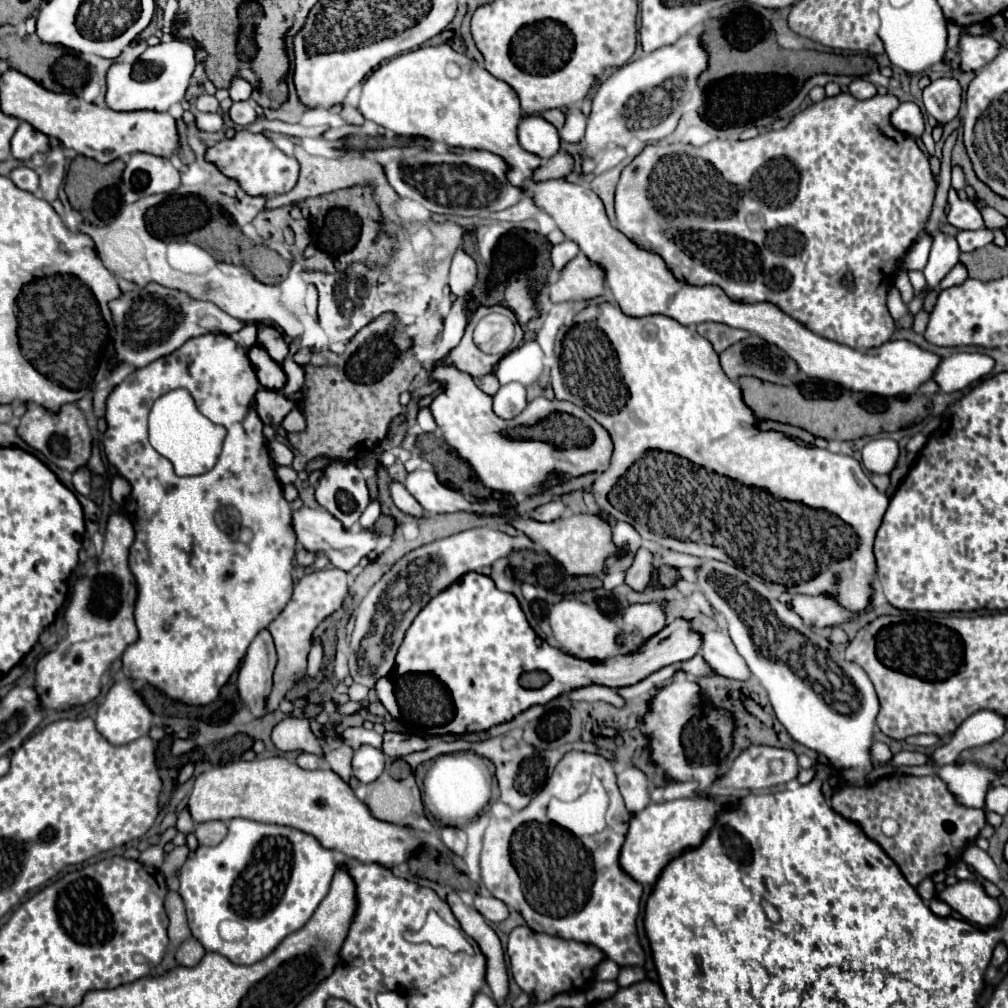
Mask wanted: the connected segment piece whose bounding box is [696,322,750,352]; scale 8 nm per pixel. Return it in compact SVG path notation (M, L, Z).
M704 322L704 324L698 324L698 334L704 336L706 340L712 342L714 350L716 352L722 352L726 350L728 346L748 338L750 334L746 330L738 330L738 328L730 328L726 324L716 324L716 322Z

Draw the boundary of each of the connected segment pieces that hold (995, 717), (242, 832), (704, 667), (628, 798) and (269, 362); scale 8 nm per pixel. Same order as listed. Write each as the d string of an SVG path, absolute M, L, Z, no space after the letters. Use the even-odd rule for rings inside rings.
M978 710L968 716L958 730L952 734L952 740L940 746L932 758L938 766L952 764L964 748L982 746L998 740L1006 732L1006 718L996 710Z
M234 818L228 822L228 836L218 846L198 846L198 850L188 856L188 860L180 868L178 894L186 904L188 926L192 930L192 936L204 946L206 952L218 952L234 964L254 964L272 954L274 948L288 934L296 932L310 920L310 916L326 896L334 872L334 852L324 848L312 834L304 834L290 826ZM222 920L242 922L248 930L246 938L238 942L222 940L216 932Z
M695 655L682 662L681 669L695 677L709 677L715 674L715 671L705 662L701 655Z
M632 766L618 772L618 790L628 812L632 814L640 812L648 804L648 780L640 770Z
M254 346L248 350L250 362L256 370L256 376L260 380L260 384L268 390L282 390L286 384L286 374L282 370L282 366L278 362L274 362L266 350L262 350L260 346Z

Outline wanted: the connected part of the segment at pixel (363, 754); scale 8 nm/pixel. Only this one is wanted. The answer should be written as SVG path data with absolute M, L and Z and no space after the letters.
M360 746L356 752L354 752L354 760L352 760L352 770L354 770L354 776L368 784L368 782L374 782L382 770L384 770L384 752L380 748L374 748L374 746Z

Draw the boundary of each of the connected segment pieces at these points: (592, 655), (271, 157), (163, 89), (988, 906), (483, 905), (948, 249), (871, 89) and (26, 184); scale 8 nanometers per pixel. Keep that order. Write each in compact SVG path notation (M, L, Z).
M561 600L550 606L547 620L554 638L560 642L560 648L576 658L604 660L604 658L614 656L620 650L620 646L614 640L620 634L620 628L608 618L604 618L597 605L592 608L592 605L582 604L578 600Z
M238 132L234 138L226 138L216 142L212 148L208 148L206 152L206 160L214 162L226 176L236 178L240 182L240 186L252 194L284 194L288 190L294 188L296 180L298 180L298 160L286 156L284 152L280 152L266 136L262 134L252 134L252 132Z
M172 40L148 48L134 64L114 62L106 72L106 104L112 110L154 110L166 112L172 104L184 100L190 76L196 68L190 44Z
M956 882L954 886L946 886L938 898L956 910L966 922L980 928L988 928L1000 918L998 900L990 898L980 882Z
M476 896L474 898L474 908L488 920L488 922L504 922L508 918L508 906L504 902L500 902L498 898L492 896Z
M938 232L934 236L930 258L924 268L924 276L930 288L936 288L940 280L958 264L958 256L960 256L960 248L956 244L956 238Z
M854 80L852 84L850 84L850 94L854 96L854 98L860 98L860 100L868 100L868 98L872 98L872 96L876 96L876 86L872 84L872 82L868 82L868 80Z
M20 166L20 168L12 170L10 172L10 180L22 190L28 190L32 194L38 192L38 174L28 166Z

